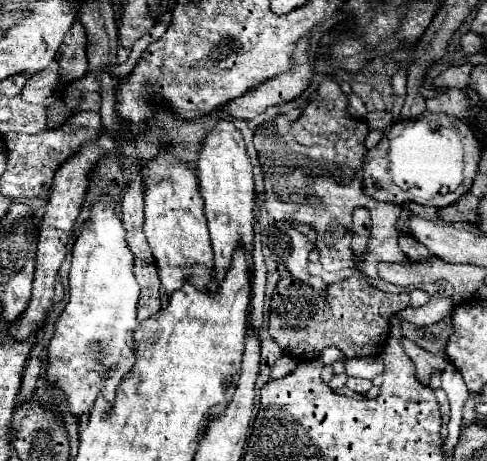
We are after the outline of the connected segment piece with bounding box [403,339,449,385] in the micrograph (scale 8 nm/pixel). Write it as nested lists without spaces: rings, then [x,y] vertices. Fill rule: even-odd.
[[[403,339],[403,349],[405,349],[407,357],[415,363],[415,377],[423,385],[429,383],[429,379],[435,371],[445,371],[445,367],[449,365],[449,359],[445,355],[433,355],[409,339]]]

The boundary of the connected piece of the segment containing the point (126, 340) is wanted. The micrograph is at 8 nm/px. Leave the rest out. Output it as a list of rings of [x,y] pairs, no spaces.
[[[109,197],[93,205],[91,219],[73,245],[69,287],[69,303],[47,349],[45,379],[61,389],[69,411],[81,419],[93,409],[99,395],[113,403],[119,383],[135,363],[133,331],[137,327],[139,285],[133,277],[133,255],[125,243],[123,223]]]

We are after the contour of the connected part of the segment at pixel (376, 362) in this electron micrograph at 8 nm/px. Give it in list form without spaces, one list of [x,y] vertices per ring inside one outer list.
[[[361,357],[361,359],[345,359],[345,373],[353,377],[373,379],[383,373],[381,357]]]

